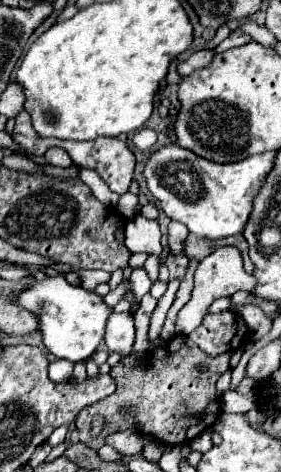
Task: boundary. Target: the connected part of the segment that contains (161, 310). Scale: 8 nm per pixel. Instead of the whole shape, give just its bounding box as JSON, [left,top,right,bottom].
[148,280,180,341]

